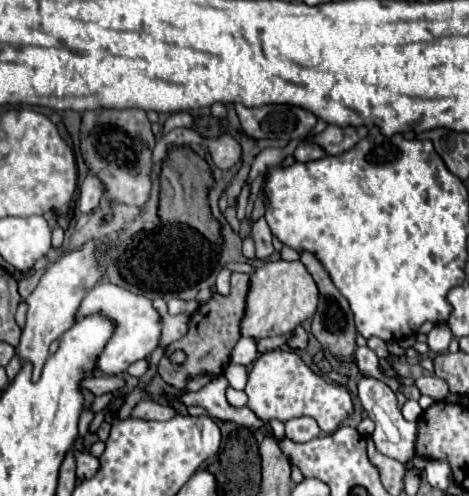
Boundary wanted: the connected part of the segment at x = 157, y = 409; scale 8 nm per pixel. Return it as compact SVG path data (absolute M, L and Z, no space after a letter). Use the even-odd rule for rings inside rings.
M140 400L134 410L132 410L132 418L140 418L140 420L170 420L176 412L168 406L162 406L154 400Z

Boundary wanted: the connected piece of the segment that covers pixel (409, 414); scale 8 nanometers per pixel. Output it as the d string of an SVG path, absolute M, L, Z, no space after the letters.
M406 400L402 410L402 415L408 421L417 421L420 418L420 413L423 412L418 401Z

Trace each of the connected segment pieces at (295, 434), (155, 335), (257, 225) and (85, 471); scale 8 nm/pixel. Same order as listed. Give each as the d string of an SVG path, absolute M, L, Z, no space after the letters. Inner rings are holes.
M304 416L288 420L285 423L285 435L290 436L296 442L306 442L312 440L320 434L320 428L316 424L316 420L311 417Z
M98 284L86 294L86 298L76 310L76 320L88 318L88 316L104 316L114 324L114 334L110 336L102 354L96 360L96 368L100 368L108 376L126 372L130 364L144 360L158 346L160 328L162 328L160 314L152 308L152 302L144 296L126 292L124 288L118 288L116 284Z
M258 220L252 224L252 240L256 244L256 258L258 260L266 260L274 254L274 248L272 248L272 232L266 224L266 220Z
M76 452L76 476L80 480L90 480L100 470L100 460L88 452Z

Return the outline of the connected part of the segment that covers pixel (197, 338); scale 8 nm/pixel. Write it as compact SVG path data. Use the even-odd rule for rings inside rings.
M232 272L230 286L232 288L230 288L228 296L214 294L208 302L200 304L200 308L190 316L188 332L180 340L168 344L162 360L158 362L158 374L166 384L170 384L170 386L174 386L178 390L184 390L186 382L192 380L192 378L218 376L218 374L222 374L226 370L230 352L232 352L232 348L236 346L236 342L240 338L238 320L242 318L242 308L244 308L244 298L246 298L246 288L248 288L248 274ZM176 350L182 350L186 354L184 364L170 362L170 354L174 354Z

